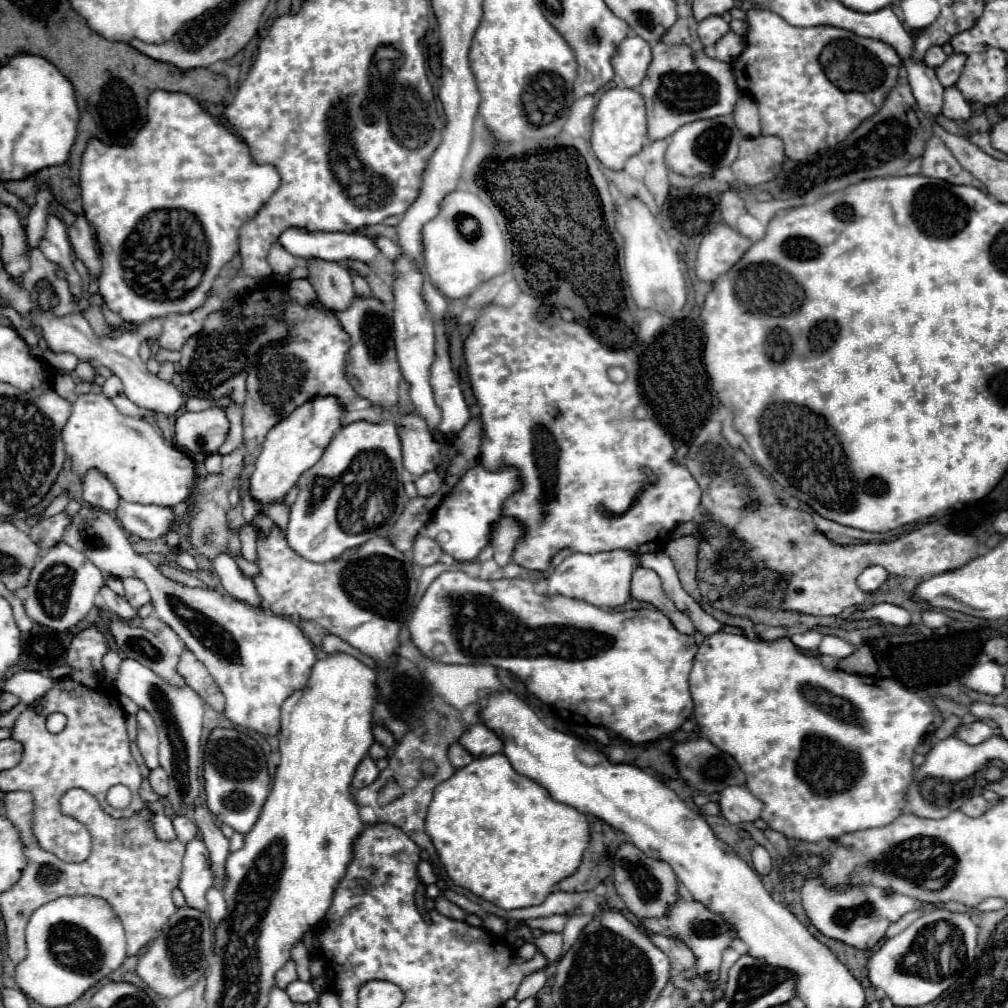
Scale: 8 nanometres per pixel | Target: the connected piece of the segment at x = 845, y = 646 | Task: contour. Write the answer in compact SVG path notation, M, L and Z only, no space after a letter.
M826 635L826 637L822 639L820 647L818 647L818 651L820 651L822 655L830 655L830 657L836 657L836 659L844 659L844 657L852 655L854 649L856 649L854 645L842 641L840 637L832 637L832 635Z

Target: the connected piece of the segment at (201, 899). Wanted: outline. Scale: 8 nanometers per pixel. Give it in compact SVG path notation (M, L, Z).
M194 839L186 845L184 861L182 861L182 877L180 877L180 891L186 897L186 905L206 911L206 891L214 885L208 851L204 841Z

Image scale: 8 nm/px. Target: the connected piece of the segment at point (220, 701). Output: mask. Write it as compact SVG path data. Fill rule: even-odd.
M184 649L180 663L178 663L178 673L186 679L186 683L216 711L224 711L224 695L220 693L220 687L216 681L210 677L206 667L188 651Z

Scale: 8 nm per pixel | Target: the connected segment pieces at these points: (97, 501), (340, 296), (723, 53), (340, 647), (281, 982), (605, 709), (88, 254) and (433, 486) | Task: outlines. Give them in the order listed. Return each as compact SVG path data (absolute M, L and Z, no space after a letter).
M96 469L88 471L88 475L82 479L84 489L84 501L96 509L104 509L110 513L116 513L116 505L120 501L120 495L116 493L114 485Z
M308 259L308 281L316 289L322 305L330 309L342 311L356 297L350 273L342 263Z
M726 33L718 43L716 43L716 59L724 61L724 63L732 63L742 51L744 51L744 37L742 35L736 35L736 33Z
M326 635L326 637L322 639L320 649L322 649L322 651L326 651L326 653L338 653L338 651L342 651L342 653L350 653L350 655L358 657L360 661L364 661L366 665L370 665L370 667L374 667L374 669L376 669L376 663L374 663L370 657L362 655L358 649L354 649L352 645L348 645L344 639L340 639L340 637L336 637L336 635Z
M290 959L278 973L276 973L276 985L280 987L280 989L286 989L286 985L288 983L292 983L292 981L296 981L298 977L296 977L296 963Z
M446 571L434 583L428 587L424 593L422 601L416 605L414 615L408 621L410 637L412 643L432 661L438 663L488 663L494 667L502 667L512 671L514 675L520 677L520 681L526 685L526 689L536 695L540 701L550 705L554 711L558 711L560 717L568 719L574 715L584 717L592 725L602 725L606 729L612 729L620 737L632 741L632 743L648 743L656 741L662 735L668 735L676 731L690 715L692 715L692 695L690 695L690 685L688 685L688 674L686 674L686 643L695 643L693 636L680 635L670 619L658 611L658 609L640 609L640 611L604 611L598 609L586 601L554 595L546 597L544 593L538 591L536 583L526 581L526 579L498 579L498 581L482 581L468 577L462 571Z
M76 215L74 225L68 227L68 237L70 237L70 243L74 247L76 257L86 263L90 275L98 277L100 275L100 259L96 255L92 231L90 231L90 225L88 225L84 215Z
M428 471L428 473L420 475L416 479L416 489L418 489L418 495L422 495L422 497L434 495L440 489L440 475L436 471Z

